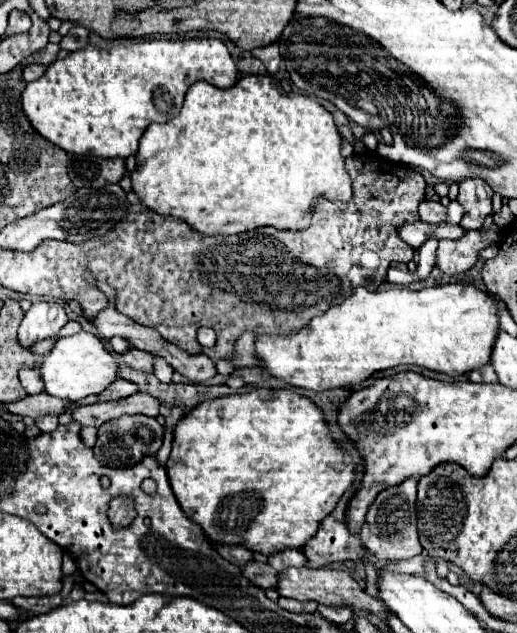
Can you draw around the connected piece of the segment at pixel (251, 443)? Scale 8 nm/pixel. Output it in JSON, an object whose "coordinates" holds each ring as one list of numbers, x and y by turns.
{"coordinates":[[255,388,247,394,235,394,225,396,217,400,209,400,199,404,195,410,191,410,187,416,183,416,175,430,173,430,173,448,167,460,167,476,169,484,173,488,173,494,185,512,189,520,199,524,205,532,205,536,213,544,241,544,243,548,249,548,251,552,259,552,263,556,271,556,277,552,283,552,287,548,303,548,317,532,319,522,333,512,339,498,345,494,345,490,353,484,353,468,345,464,345,452,331,440,327,432,327,424,323,420,323,410,317,408,309,398,293,392,293,390,267,390,267,388]]}

